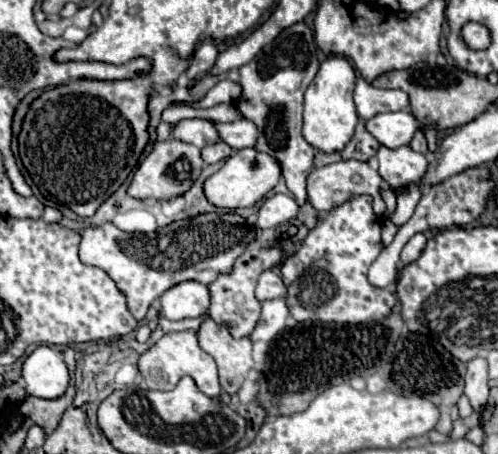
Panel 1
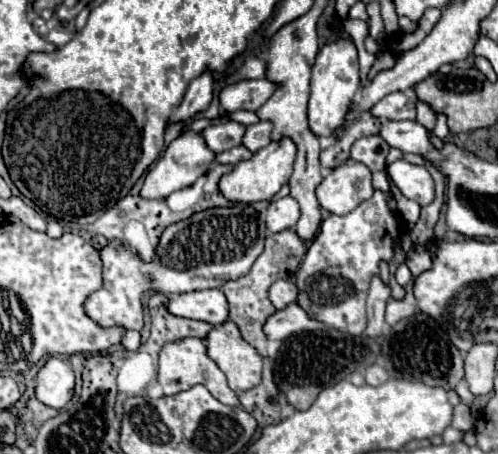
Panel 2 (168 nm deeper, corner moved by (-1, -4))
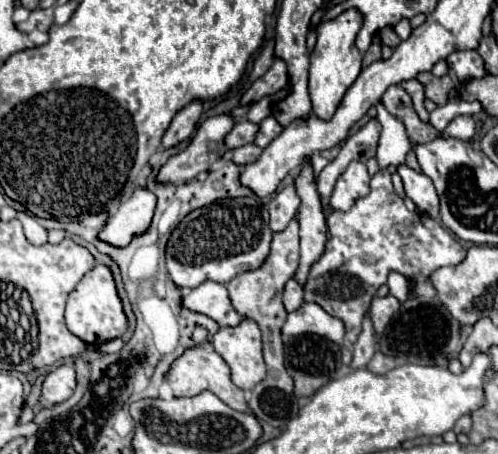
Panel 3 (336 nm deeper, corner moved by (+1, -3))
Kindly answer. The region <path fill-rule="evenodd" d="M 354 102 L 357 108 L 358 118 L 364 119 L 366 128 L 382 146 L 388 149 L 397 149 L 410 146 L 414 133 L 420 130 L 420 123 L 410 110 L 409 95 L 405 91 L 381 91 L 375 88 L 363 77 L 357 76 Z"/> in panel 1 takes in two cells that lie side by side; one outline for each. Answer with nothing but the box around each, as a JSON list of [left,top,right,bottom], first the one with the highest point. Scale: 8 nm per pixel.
[[354,76,410,120],[366,110,420,149]]

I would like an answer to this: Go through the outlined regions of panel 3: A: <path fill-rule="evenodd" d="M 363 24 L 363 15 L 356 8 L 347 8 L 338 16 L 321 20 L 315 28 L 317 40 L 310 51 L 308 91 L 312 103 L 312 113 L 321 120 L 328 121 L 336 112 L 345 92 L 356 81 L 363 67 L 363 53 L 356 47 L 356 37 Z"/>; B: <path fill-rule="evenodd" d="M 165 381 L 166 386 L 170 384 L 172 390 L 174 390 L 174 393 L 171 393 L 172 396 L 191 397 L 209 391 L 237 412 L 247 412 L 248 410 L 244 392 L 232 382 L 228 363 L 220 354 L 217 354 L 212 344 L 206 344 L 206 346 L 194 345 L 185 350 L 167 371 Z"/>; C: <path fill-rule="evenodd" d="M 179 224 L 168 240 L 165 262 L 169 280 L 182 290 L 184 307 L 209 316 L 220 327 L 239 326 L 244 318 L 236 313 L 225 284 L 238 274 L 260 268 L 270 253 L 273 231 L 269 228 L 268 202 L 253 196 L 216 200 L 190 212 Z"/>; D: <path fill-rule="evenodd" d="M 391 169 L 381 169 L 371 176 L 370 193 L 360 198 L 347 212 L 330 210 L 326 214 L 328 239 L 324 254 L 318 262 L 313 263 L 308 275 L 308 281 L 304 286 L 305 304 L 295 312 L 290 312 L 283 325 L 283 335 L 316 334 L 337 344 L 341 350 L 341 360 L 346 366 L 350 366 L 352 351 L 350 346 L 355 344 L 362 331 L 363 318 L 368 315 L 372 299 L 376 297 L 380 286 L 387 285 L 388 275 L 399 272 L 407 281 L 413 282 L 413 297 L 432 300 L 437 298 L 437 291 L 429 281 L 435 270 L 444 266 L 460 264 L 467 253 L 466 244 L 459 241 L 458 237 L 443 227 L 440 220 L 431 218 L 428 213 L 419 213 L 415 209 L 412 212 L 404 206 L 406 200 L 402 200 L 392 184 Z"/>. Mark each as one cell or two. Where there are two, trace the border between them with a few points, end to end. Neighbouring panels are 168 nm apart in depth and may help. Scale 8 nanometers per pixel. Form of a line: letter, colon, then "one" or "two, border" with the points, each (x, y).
A: one
B: one
C: two, border (224, 285), (217, 281), (206, 280), (195, 287), (182, 290)
D: two, border (305, 303), (317, 303), (331, 315), (338, 317), (343, 322), (344, 340), (348, 344)

